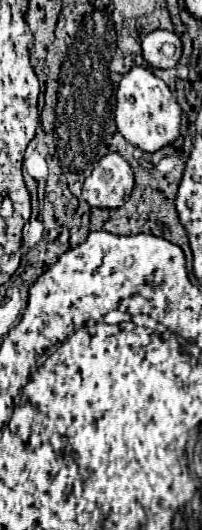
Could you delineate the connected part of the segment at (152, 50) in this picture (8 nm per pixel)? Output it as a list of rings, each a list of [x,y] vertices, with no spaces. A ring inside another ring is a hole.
[[[154,30],[150,34],[146,34],[146,38],[142,40],[142,54],[144,54],[144,60],[152,66],[152,68],[174,68],[178,64],[178,58],[180,58],[180,50],[182,50],[182,44],[180,44],[180,38],[174,34],[174,32],[168,32],[168,30]],[[164,42],[170,42],[176,46],[176,56],[174,58],[166,58],[162,54],[162,44]]]

